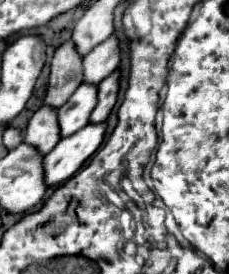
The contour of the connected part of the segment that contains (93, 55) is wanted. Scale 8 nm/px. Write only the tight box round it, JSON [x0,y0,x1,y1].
[84,35,122,83]

